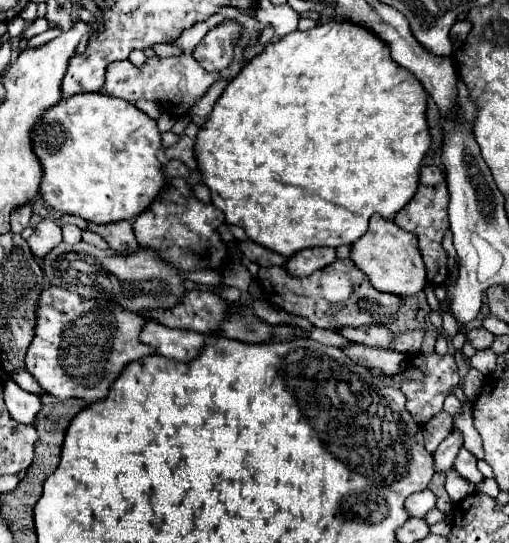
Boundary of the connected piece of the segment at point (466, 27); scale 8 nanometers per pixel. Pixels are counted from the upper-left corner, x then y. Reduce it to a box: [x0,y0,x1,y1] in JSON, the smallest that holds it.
[451,19,471,41]

